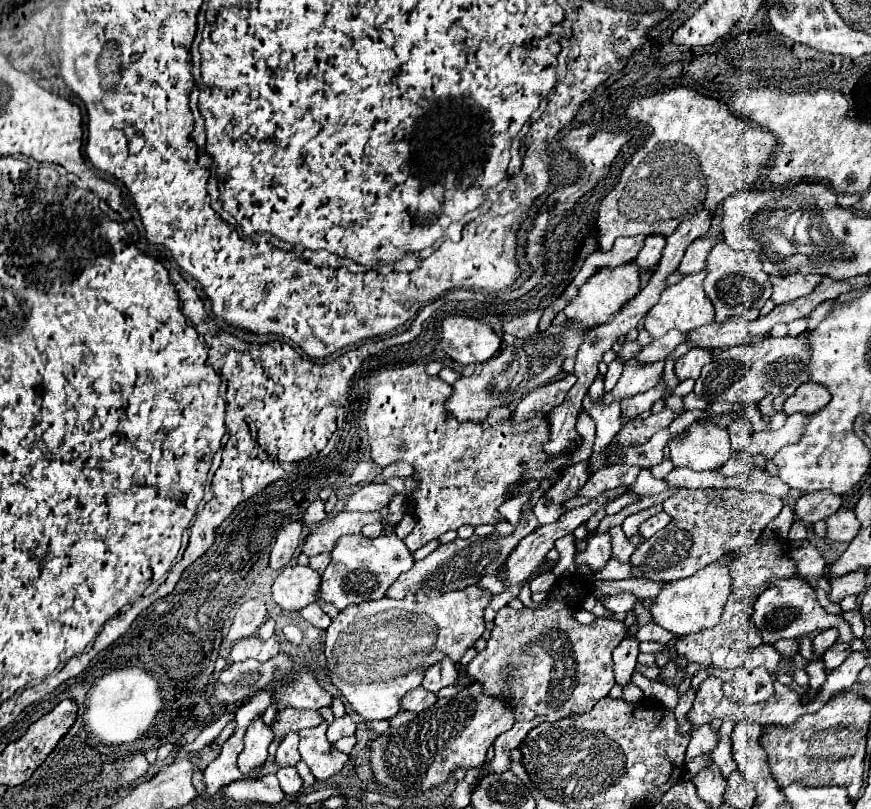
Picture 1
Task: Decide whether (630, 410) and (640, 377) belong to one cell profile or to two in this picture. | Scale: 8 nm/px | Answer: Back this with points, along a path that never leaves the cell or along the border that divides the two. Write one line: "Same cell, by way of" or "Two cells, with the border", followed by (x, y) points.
Two cells, with the border (621, 401), (624, 398), (629, 398), (630, 396), (636, 394), (643, 394), (644, 392), (651, 390), (654, 386), (657, 386), (663, 380)

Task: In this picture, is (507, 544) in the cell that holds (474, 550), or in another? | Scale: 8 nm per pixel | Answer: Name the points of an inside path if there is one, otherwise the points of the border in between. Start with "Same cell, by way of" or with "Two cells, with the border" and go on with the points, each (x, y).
Same cell, by way of (490, 545)

